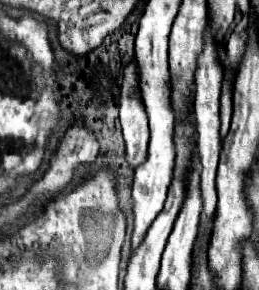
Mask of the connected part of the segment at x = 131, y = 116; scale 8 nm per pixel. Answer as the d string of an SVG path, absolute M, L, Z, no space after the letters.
M135 59L127 63L121 85L121 127L127 145L127 161L131 169L137 169L137 165L145 161L147 141L149 141L145 105L143 101L135 101L131 97L131 85L135 85L135 65L137 65Z

